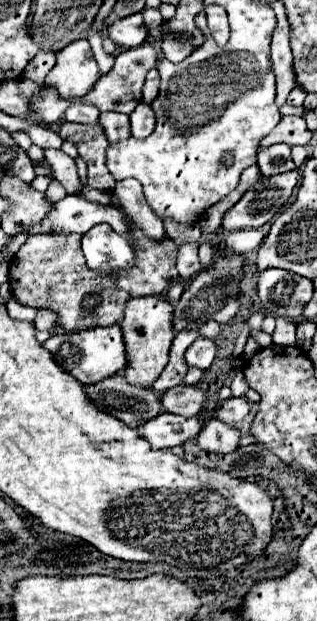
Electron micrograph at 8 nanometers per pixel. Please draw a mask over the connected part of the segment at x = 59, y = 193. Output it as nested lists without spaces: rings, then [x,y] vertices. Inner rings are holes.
[[[53,179],[51,181],[51,185],[49,185],[49,193],[45,193],[45,199],[49,201],[49,203],[55,203],[55,201],[59,201],[59,199],[63,199],[67,195],[67,191]]]

